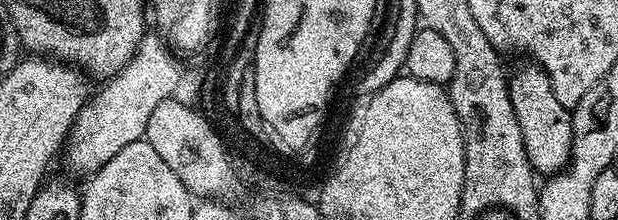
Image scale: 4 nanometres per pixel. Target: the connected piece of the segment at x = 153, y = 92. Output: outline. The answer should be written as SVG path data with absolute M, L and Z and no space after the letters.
M145 35L139 50L132 56L132 61L126 63L123 71L105 80L101 84L104 86L89 96L80 108L62 153L74 172L83 175L97 173L103 165L110 163L110 159L114 159L114 155L118 155L118 151L122 151L122 147L144 137L146 123L150 123L154 107L169 100L180 85L180 65L175 59L166 48L163 36Z

